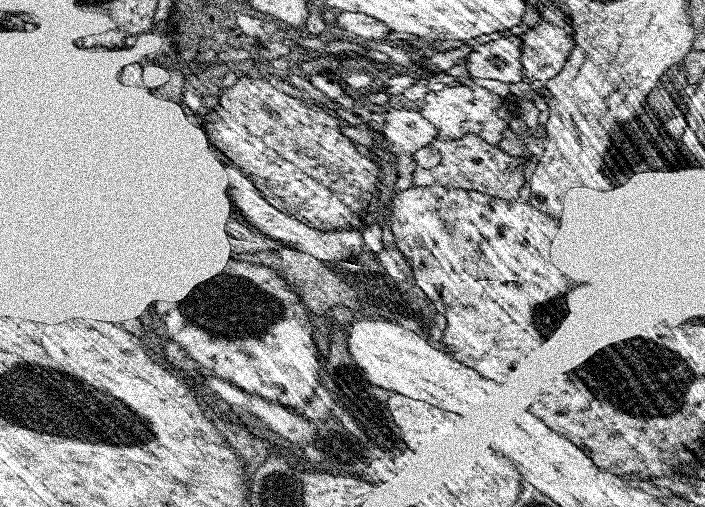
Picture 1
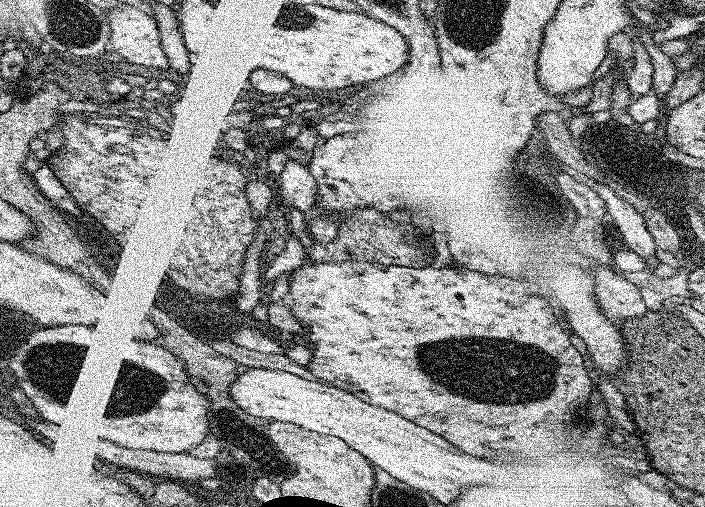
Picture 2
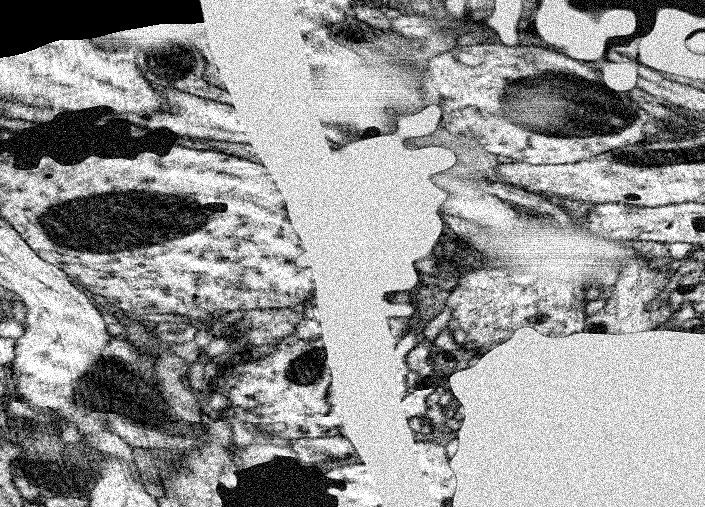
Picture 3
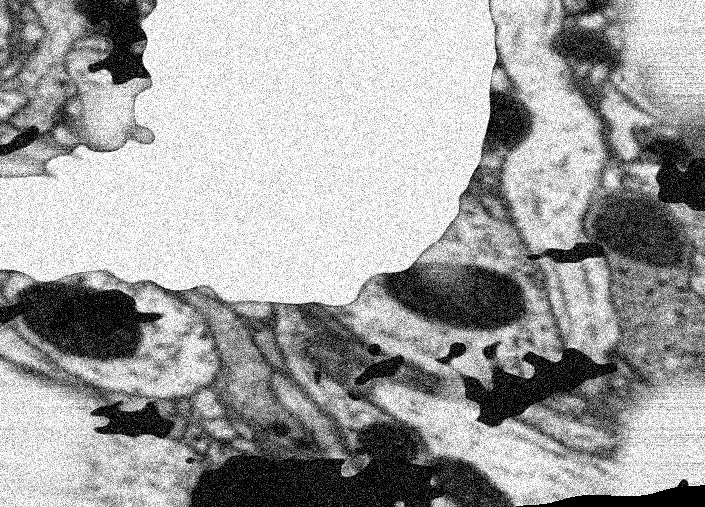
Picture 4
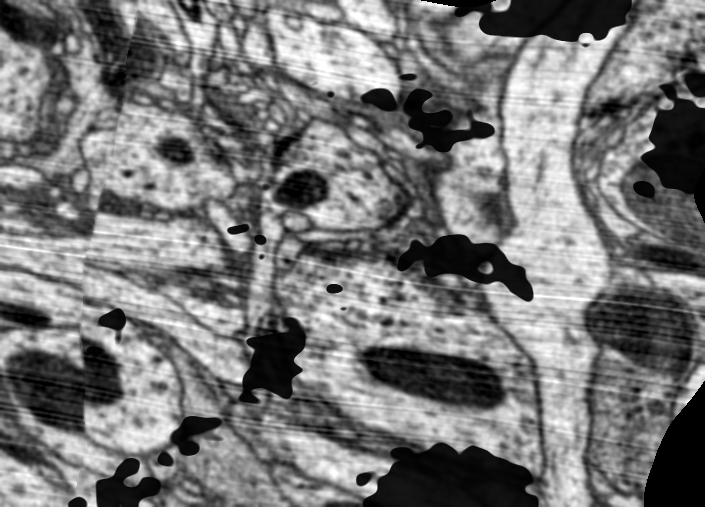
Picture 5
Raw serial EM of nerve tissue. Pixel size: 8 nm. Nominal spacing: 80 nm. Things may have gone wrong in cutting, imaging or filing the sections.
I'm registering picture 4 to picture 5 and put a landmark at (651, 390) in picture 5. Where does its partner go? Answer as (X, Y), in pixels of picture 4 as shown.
(662, 286)

